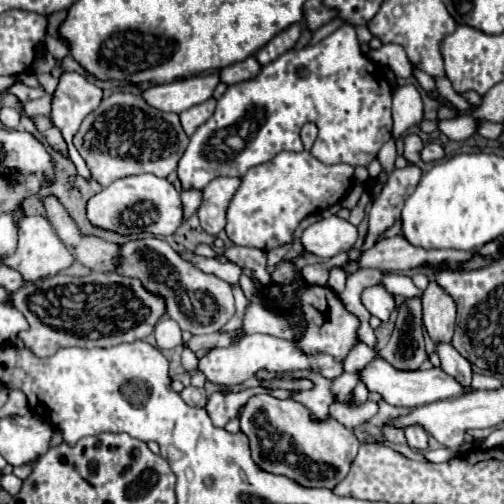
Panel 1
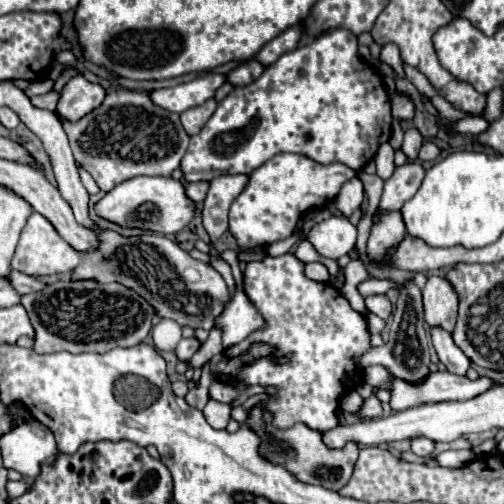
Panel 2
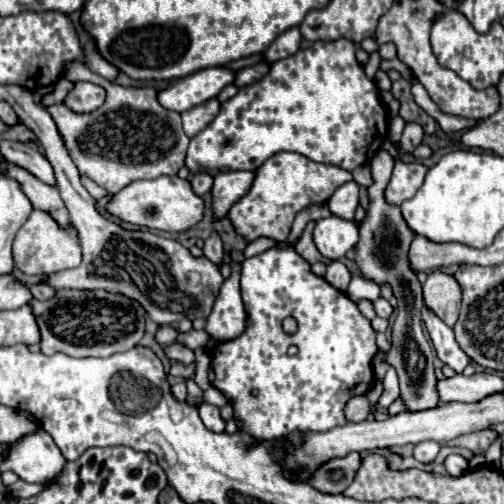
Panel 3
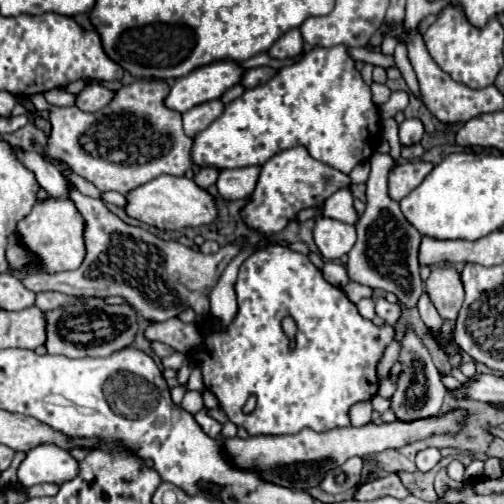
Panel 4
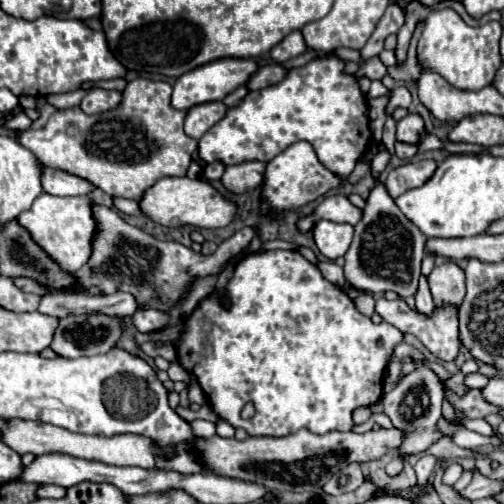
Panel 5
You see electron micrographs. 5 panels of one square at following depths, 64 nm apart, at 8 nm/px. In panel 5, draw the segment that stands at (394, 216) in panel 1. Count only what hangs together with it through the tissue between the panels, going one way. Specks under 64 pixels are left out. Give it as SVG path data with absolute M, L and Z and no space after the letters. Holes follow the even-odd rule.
M420 160L420 162L410 162L404 166L394 168L386 178L386 188L392 198L398 198L400 194L422 186L436 170L434 160Z

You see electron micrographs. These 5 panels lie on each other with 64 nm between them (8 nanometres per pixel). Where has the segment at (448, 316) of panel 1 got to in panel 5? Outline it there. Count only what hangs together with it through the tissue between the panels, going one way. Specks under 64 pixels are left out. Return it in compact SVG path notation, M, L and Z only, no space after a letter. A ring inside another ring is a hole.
M444 262L436 266L428 276L430 292L434 298L436 308L444 306L460 306L466 294L464 288L464 272L458 268L456 262Z

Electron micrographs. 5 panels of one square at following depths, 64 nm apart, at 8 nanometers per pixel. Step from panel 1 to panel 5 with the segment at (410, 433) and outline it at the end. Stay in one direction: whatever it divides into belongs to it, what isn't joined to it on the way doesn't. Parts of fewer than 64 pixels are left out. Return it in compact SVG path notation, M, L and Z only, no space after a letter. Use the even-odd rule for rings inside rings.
M424 452L424 454L418 458L418 462L416 462L416 466L414 466L414 470L416 470L416 478L418 478L418 486L426 484L426 482L432 478L436 466L438 466L438 458L436 458L434 454Z

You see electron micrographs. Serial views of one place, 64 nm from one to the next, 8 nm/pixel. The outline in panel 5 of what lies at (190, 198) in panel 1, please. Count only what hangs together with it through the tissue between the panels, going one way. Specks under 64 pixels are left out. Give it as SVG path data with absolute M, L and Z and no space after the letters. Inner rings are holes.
M216 162L216 164L208 164L208 166L204 166L204 170L202 170L202 176L204 176L206 182L220 180L222 174L224 174L224 164L220 164L220 162Z

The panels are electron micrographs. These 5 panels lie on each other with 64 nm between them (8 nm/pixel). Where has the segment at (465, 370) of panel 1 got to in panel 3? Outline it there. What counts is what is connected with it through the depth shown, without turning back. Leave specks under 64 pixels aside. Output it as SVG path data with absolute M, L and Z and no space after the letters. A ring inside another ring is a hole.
M428 308L422 310L422 318L424 318L424 324L428 328L428 334L432 338L432 344L436 348L438 358L444 364L448 364L456 374L462 374L462 370L470 364L470 358L456 344L452 328L448 328L438 316L432 316L432 312L428 312Z

